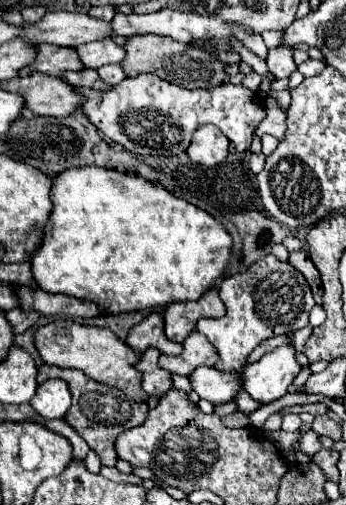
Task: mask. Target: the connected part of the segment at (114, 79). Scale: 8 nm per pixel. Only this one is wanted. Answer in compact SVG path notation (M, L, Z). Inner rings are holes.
M104 65L102 69L98 69L98 75L104 83L110 85L118 85L122 79L126 79L126 73L120 69L120 65Z

